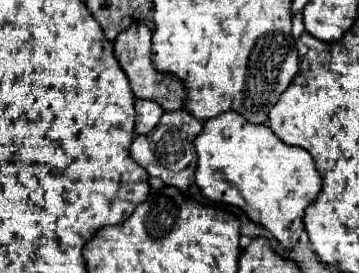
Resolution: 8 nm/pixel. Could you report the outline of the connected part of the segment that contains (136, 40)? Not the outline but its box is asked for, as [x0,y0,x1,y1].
[113,23,185,111]

